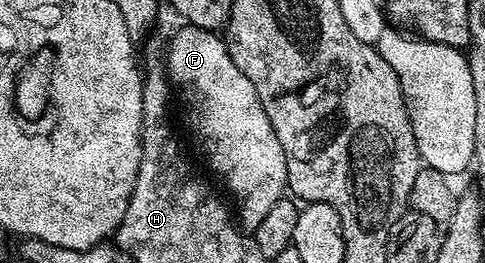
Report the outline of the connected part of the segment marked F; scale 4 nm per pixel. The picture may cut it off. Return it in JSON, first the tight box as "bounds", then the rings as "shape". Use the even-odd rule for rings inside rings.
{"bounds":[167,25,288,233],"shape":[[[184,25],[181,28],[168,45],[167,74],[173,79],[171,82],[182,89],[190,123],[203,153],[208,155],[208,163],[212,166],[213,173],[236,194],[236,199],[240,202],[239,226],[245,232],[255,233],[258,225],[262,225],[262,217],[266,217],[270,205],[274,205],[286,195],[288,174],[282,145],[278,145],[278,137],[270,125],[270,117],[266,117],[266,109],[262,109],[258,93],[254,85],[250,85],[250,77],[241,73],[238,65],[234,64],[229,56],[227,42],[217,32],[201,27]]]}

